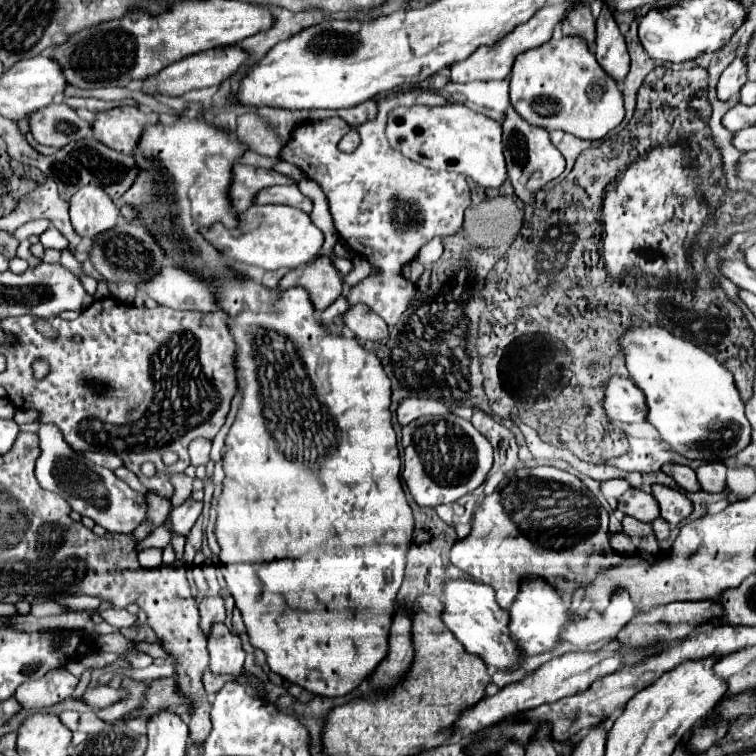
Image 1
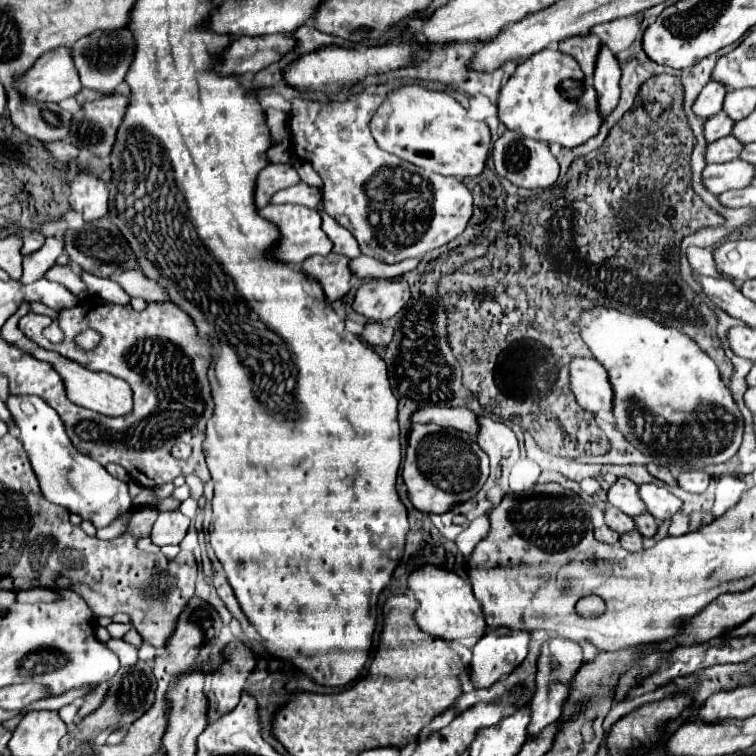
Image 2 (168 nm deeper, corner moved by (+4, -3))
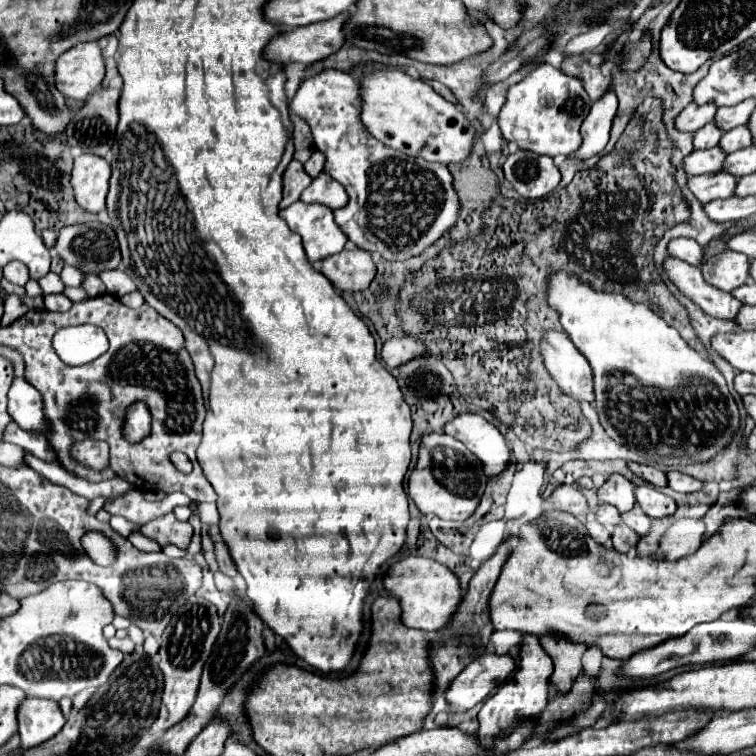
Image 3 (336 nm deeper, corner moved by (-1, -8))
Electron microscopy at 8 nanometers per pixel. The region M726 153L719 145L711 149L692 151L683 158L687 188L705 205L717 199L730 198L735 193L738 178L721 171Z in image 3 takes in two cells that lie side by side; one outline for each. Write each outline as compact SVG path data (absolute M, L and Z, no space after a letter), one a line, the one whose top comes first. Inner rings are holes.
M719 145L711 149L694 150L683 158L683 171L688 177L720 172L724 158L726 153L719 149Z
M720 171L688 177L687 188L701 204L705 205L717 199L726 199L733 196L737 181L738 178Z

